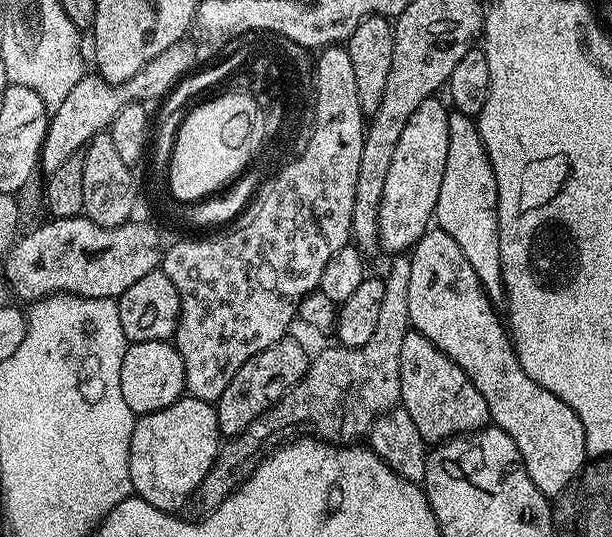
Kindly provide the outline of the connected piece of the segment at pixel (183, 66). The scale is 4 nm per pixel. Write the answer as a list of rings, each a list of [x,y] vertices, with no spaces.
[[[188,42],[176,43],[168,47],[163,53],[159,53],[135,77],[131,77],[126,83],[108,83],[96,73],[86,73],[63,97],[58,107],[52,108],[49,118],[49,129],[45,134],[45,140],[41,146],[39,167],[42,172],[48,173],[59,169],[63,161],[78,154],[88,144],[94,135],[104,132],[112,124],[113,119],[127,104],[134,101],[160,100],[169,95],[170,91],[190,74],[193,66],[193,51],[188,47]]]

